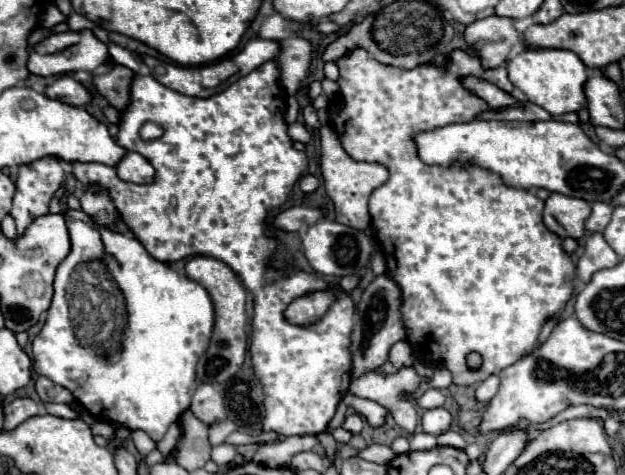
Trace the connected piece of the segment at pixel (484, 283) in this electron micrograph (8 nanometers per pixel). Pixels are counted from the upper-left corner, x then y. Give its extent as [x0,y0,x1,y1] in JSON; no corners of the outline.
[329,48,575,386]

